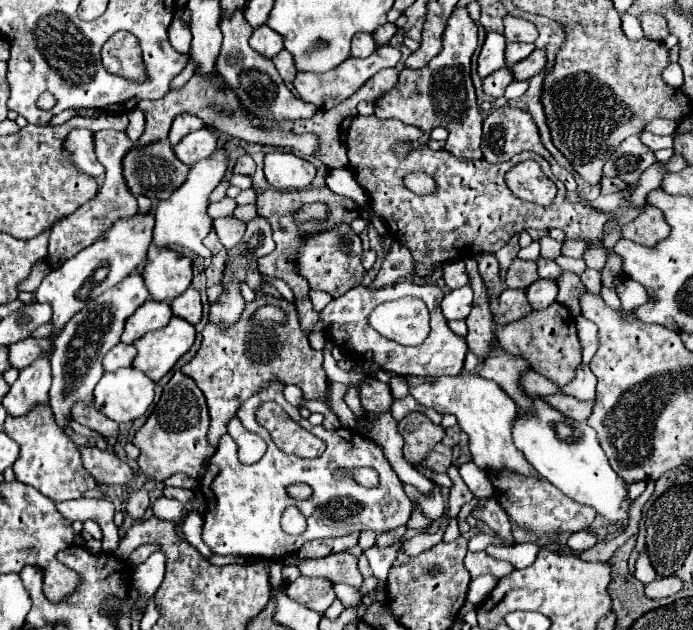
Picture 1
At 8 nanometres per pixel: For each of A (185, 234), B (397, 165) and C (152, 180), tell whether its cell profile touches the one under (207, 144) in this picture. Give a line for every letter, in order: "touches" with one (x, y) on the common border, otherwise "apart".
A: touches (208, 156)
B: apart
C: touches (179, 157)

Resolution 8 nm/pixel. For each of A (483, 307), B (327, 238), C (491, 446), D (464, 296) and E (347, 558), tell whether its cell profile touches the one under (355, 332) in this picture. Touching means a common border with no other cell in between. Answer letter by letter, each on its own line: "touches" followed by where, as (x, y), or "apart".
A: touches (466, 342)
B: touches (347, 291)
C: touches (433, 375)
D: touches (440, 308)
E: apart

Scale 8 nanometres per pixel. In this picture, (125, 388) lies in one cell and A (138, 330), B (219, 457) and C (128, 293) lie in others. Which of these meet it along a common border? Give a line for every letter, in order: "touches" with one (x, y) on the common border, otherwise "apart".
A: apart
B: apart
C: touches (95, 386)

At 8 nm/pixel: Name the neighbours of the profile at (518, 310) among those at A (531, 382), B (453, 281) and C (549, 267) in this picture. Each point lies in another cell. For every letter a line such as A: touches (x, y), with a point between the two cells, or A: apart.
A: apart
B: apart
C: apart

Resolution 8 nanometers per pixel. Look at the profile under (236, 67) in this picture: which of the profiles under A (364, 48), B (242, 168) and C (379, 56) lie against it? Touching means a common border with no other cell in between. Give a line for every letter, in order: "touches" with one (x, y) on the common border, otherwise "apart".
A: apart
B: apart
C: touches (308, 102)

